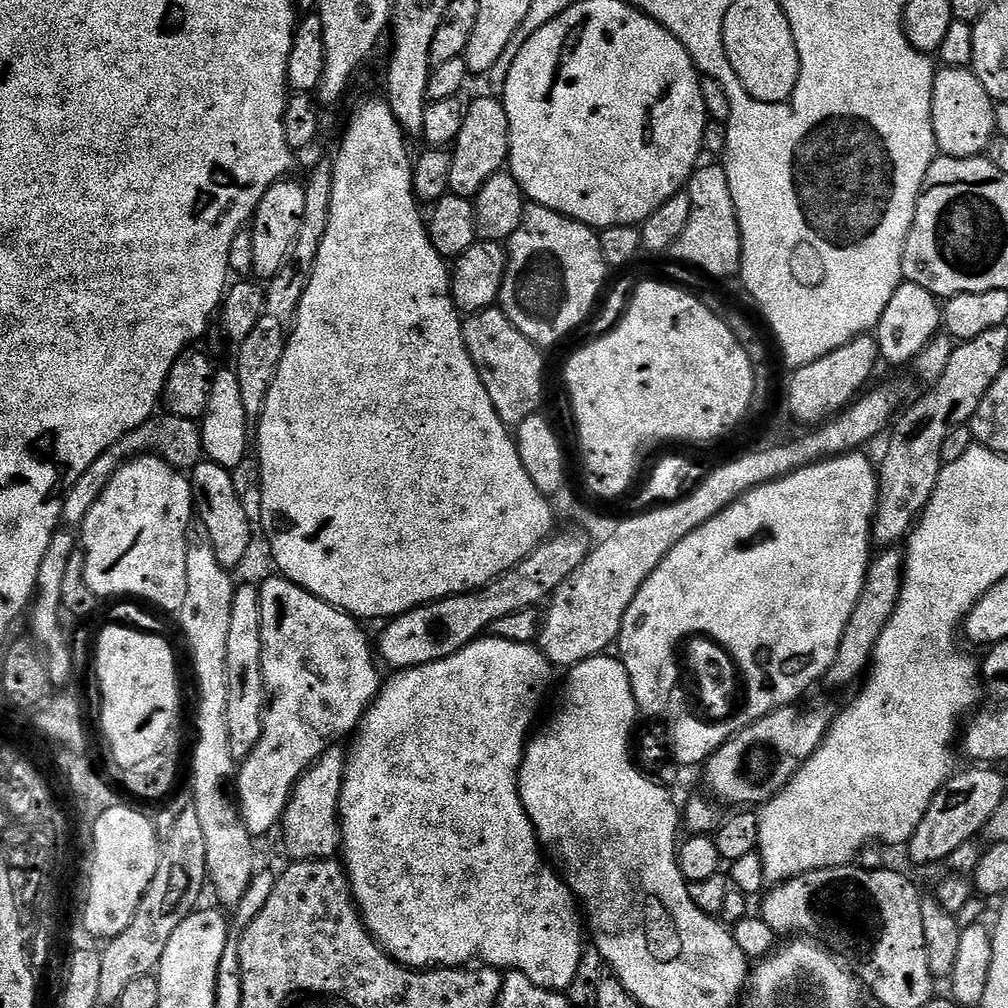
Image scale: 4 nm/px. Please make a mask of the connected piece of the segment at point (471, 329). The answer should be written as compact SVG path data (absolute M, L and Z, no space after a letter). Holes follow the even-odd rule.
M498 306L471 313L464 320L466 350L494 402L494 410L509 426L518 426L526 418L537 415L544 404L545 353ZM544 355L544 356L543 356Z

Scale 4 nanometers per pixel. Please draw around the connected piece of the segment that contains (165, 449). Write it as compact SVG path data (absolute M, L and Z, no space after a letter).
M157 414L142 426L130 430L130 434L126 434L121 440L114 442L114 446L105 450L87 468L86 474L82 474L82 478L78 478L78 482L74 482L74 486L70 486L70 490L64 496L63 523L69 529L79 529L84 523L86 514L90 514L90 506L94 506L94 502L98 502L98 498L102 498L102 490L106 490L110 478L114 478L114 474L123 466L125 460L132 460L135 456L145 454L157 456L172 468L181 470L195 468L201 460L205 459L199 423L194 420L183 420L177 416Z

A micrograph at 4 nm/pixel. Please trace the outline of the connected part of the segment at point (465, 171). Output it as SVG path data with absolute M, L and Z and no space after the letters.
M482 94L464 110L462 130L451 149L449 193L472 200L494 178L494 174L505 171L510 150L510 122L506 118L503 99Z

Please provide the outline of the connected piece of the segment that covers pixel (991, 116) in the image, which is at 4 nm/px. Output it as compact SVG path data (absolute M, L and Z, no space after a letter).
M941 67L934 78L932 91L932 125L937 149L956 160L986 153L996 131L996 104L982 86L982 82L966 68Z

